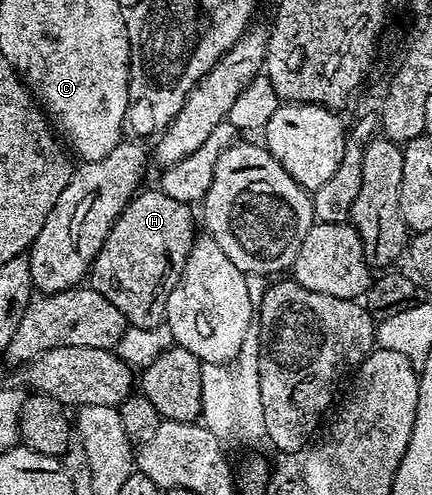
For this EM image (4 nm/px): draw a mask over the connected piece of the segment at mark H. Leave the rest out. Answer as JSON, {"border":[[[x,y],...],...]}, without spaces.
{"border":[[[160,188],[145,190],[134,195],[134,199],[112,224],[96,260],[90,265],[88,286],[100,292],[100,296],[104,296],[112,308],[120,308],[129,325],[156,328],[166,321],[168,296],[172,296],[172,288],[176,288],[176,284],[182,281],[186,261],[194,247],[196,214],[190,211],[193,210],[191,203],[172,200],[172,196],[164,196]]]}

